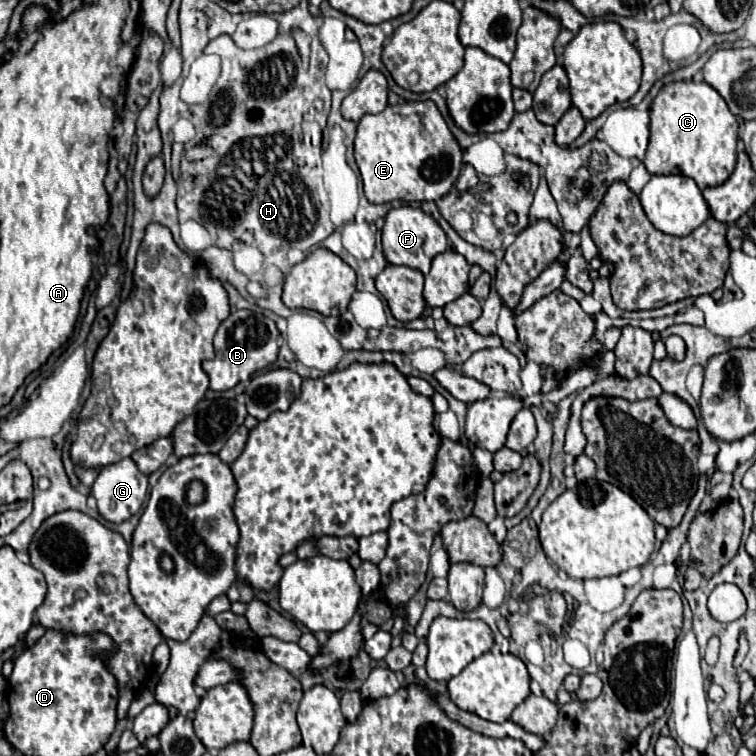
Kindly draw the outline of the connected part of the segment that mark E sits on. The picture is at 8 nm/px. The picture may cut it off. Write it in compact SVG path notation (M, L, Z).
M433 101L389 105L377 115L365 115L357 125L353 155L361 171L365 197L375 205L389 201L437 201L449 193L459 171L463 169L463 151Z

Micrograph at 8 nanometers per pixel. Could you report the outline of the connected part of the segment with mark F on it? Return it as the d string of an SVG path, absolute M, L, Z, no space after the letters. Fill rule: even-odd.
M409 205L391 209L385 217L385 225L383 225L381 233L383 233L385 259L393 265L407 265L411 269L417 269L423 275L429 273L433 257L449 249L449 241L447 241L443 229L437 225L437 221L431 215L423 213L421 209L413 209Z

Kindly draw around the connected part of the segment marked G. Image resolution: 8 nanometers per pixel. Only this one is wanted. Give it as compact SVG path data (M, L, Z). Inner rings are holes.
M131 457L121 459L119 463L111 463L99 471L99 475L91 487L91 495L97 499L97 509L103 519L107 519L111 523L121 523L141 509L141 505L147 497L147 475L139 471L139 467L135 465L135 461Z

